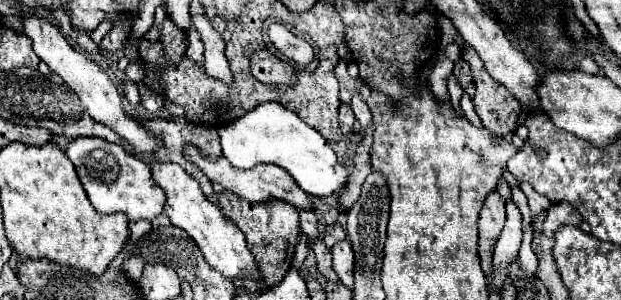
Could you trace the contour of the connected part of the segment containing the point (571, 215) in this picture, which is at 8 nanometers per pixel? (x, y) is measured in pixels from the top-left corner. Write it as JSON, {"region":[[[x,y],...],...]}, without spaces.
{"region":[[[557,202],[547,210],[547,216],[543,220],[543,234],[545,236],[553,236],[557,228],[565,226],[565,224],[579,224],[581,216],[577,214],[577,210],[569,204],[569,202]]]}

